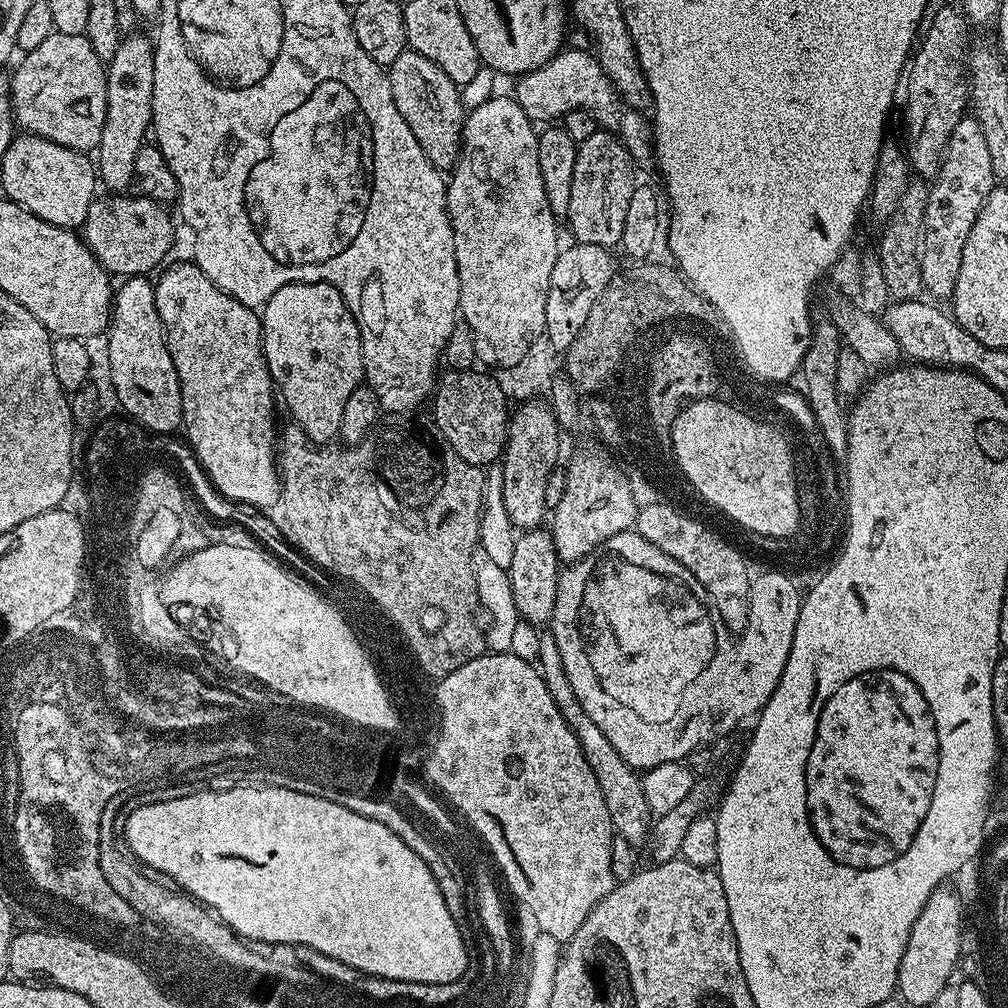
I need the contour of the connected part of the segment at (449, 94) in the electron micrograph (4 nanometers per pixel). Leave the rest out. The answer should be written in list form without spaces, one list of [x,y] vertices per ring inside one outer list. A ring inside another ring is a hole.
[[[411,50],[398,54],[398,58],[394,58],[394,62],[387,65],[386,71],[394,106],[398,106],[398,114],[406,118],[406,126],[414,130],[414,138],[418,138],[418,146],[422,146],[426,158],[435,168],[451,170],[460,156],[460,138],[464,135],[466,119],[461,89],[453,80],[446,78],[446,74],[442,74],[442,70],[434,62],[430,62],[430,58]]]

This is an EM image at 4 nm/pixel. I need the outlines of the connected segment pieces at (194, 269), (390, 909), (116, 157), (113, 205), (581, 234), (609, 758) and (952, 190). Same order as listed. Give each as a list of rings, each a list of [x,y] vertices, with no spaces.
[[[195,262],[188,264],[176,264],[173,268],[165,267],[159,273],[160,281],[155,281],[156,289],[156,305],[158,306],[158,318],[162,318],[162,326],[164,327],[164,337],[168,343],[170,350],[170,358],[174,362],[174,370],[178,374],[178,382],[180,383],[180,393],[182,394],[182,432],[185,432],[187,443],[204,468],[213,486],[224,495],[227,499],[235,500],[238,503],[253,504],[256,508],[268,510],[273,503],[274,505],[280,498],[280,478],[278,475],[278,465],[276,462],[276,453],[278,451],[278,423],[276,424],[276,404],[278,408],[278,400],[274,395],[274,385],[272,383],[272,375],[268,369],[268,363],[264,357],[264,329],[262,327],[261,317],[258,315],[257,309],[242,306],[242,302],[238,302],[234,298],[230,298],[230,294],[226,294],[222,290],[218,290],[218,286],[214,286],[214,282],[210,282],[210,278],[206,278],[206,274],[202,274]]]
[[[268,784],[247,787],[232,788],[229,792],[195,790],[188,796],[133,807],[128,821],[122,824],[123,839],[127,841],[129,850],[140,863],[167,878],[193,900],[199,901],[226,923],[236,936],[245,941],[261,940],[264,944],[312,947],[346,966],[354,966],[354,970],[364,972],[368,976],[402,982],[454,982],[469,971],[468,948],[464,945],[463,934],[460,933],[461,925],[450,914],[431,869],[426,866],[426,862],[422,862],[422,858],[418,858],[418,854],[414,854],[414,850],[410,850],[410,846],[406,846],[406,842],[402,842],[402,838],[398,838],[398,834],[382,826],[382,822],[374,822],[362,814],[354,814],[354,810],[346,810],[346,806],[327,801],[326,798],[315,797],[314,794],[302,794],[298,790],[276,788]]]
[[[128,34],[121,39],[118,50],[114,53],[114,58],[107,61],[106,71],[108,73],[108,85],[106,86],[106,122],[102,126],[102,138],[98,149],[98,176],[103,187],[108,190],[124,190],[128,183],[133,183],[136,175],[136,159],[138,150],[143,148],[146,137],[149,135],[152,126],[152,95],[154,94],[154,54],[156,49],[153,41],[148,40],[141,34]]]
[[[100,194],[93,198],[90,210],[86,210],[82,225],[84,243],[113,277],[127,278],[148,276],[152,271],[155,273],[165,263],[163,260],[172,248],[172,220],[168,217],[169,209],[147,194],[104,195],[108,196]]]
[[[598,130],[579,141],[574,162],[574,182],[570,182],[570,206],[566,223],[572,227],[571,239],[611,249],[620,244],[626,210],[634,187],[634,161],[624,145],[611,132]]]
[[[550,630],[541,632],[544,633],[536,640],[534,660],[540,669],[541,678],[546,682],[546,690],[550,698],[554,698],[562,718],[571,726],[572,733],[578,738],[582,754],[590,770],[594,770],[594,778],[598,778],[602,798],[606,798],[606,810],[610,810],[615,835],[628,839],[633,846],[639,845],[639,840],[641,843],[647,837],[650,827],[650,811],[642,790],[641,777],[635,768],[626,763],[622,754],[618,754],[618,750],[610,746],[610,738],[606,738],[606,734],[602,734],[598,726],[587,717],[563,669],[562,657],[558,652],[558,646],[555,645],[554,634]]]
[[[966,114],[954,126],[954,134],[948,143],[948,150],[928,189],[928,200],[924,204],[924,242],[920,254],[923,291],[936,296],[951,297],[958,282],[962,266],[962,246],[970,238],[970,226],[978,218],[984,200],[992,193],[998,177],[990,166],[990,150],[982,126],[978,126],[975,116]]]

